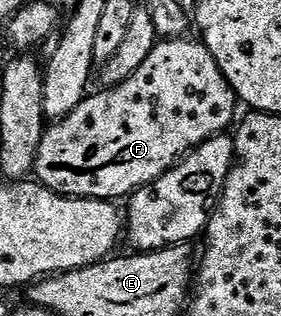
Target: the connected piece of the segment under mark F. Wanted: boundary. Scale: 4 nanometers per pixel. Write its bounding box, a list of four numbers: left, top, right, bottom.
[33,39,237,202]

